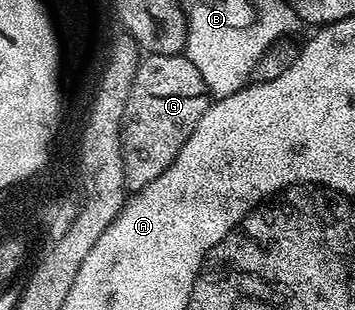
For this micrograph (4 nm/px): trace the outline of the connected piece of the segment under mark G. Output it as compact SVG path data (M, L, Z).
M148 54L140 58L127 108L123 113L121 146L123 148L123 176L127 191L134 193L157 181L177 157L181 145L189 141L197 121L207 112L209 90L201 73L185 54Z

